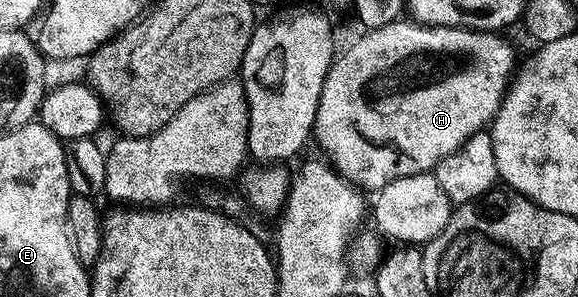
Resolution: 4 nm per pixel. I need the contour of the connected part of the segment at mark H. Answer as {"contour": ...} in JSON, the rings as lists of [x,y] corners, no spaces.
{"contour":[[[398,20],[386,26],[366,29],[362,38],[355,39],[342,54],[340,51],[334,57],[333,67],[329,69],[325,77],[319,108],[315,116],[312,137],[315,142],[317,138],[322,152],[326,154],[324,157],[346,182],[365,192],[381,190],[387,184],[391,184],[391,180],[399,180],[403,176],[432,171],[437,163],[442,162],[451,152],[458,150],[473,134],[484,131],[497,117],[497,110],[501,107],[501,100],[507,93],[511,75],[514,73],[513,50],[501,39],[500,33],[487,30],[466,30],[464,26],[427,26],[413,20],[405,21]]]}

